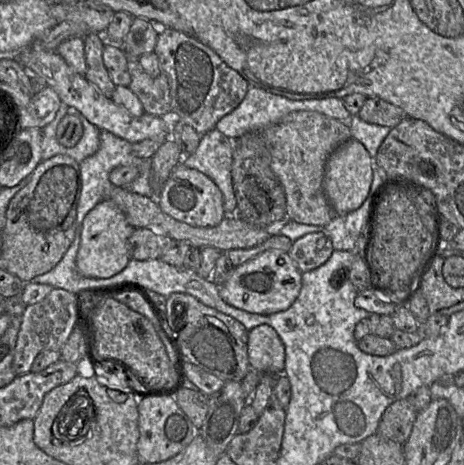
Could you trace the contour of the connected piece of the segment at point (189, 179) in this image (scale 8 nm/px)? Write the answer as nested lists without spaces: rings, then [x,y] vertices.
[[[183,163],[172,170],[156,199],[163,212],[194,227],[214,227],[227,216],[219,187],[208,176],[186,167]]]

